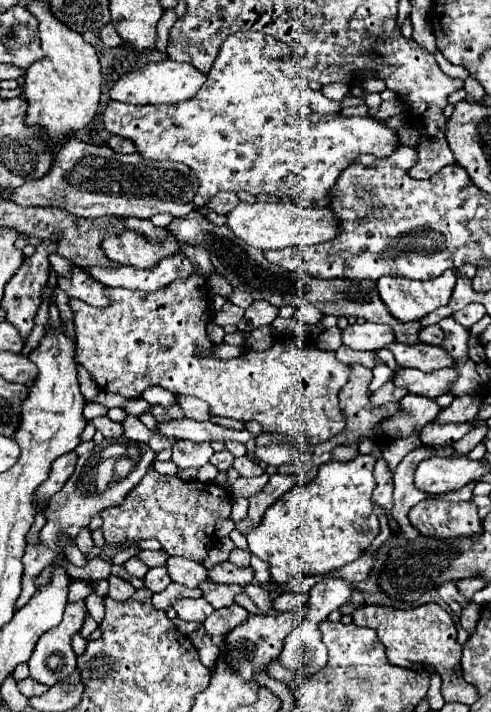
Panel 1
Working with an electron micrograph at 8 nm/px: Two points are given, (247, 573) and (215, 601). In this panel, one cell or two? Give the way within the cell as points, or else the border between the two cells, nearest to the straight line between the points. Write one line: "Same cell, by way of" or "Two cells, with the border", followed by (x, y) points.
Two cells, with the border (207, 579), (218, 585), (234, 584), (244, 586)

